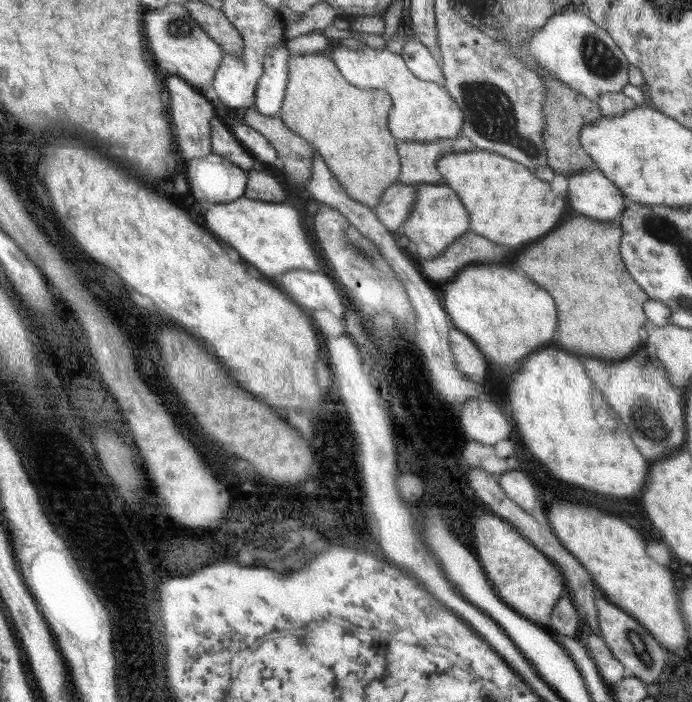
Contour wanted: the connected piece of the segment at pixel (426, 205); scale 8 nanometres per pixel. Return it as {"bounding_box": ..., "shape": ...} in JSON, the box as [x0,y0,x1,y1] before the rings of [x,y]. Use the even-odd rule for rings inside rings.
{"bounding_box":[397,184,469,259],"shape":[[[419,184],[416,187],[416,202],[409,217],[397,228],[397,237],[409,238],[415,255],[420,259],[436,258],[448,250],[450,243],[469,231],[469,213],[458,198],[457,191],[446,184]]]}

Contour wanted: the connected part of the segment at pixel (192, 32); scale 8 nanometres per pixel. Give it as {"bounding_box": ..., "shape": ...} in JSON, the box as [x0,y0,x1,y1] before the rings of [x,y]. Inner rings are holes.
{"bounding_box":[145,3,224,86],"shape":[[[166,3],[145,14],[145,32],[150,52],[156,65],[168,74],[178,76],[192,86],[204,86],[215,80],[214,74],[222,66],[224,48],[210,38],[205,30],[190,16],[184,5]]]}

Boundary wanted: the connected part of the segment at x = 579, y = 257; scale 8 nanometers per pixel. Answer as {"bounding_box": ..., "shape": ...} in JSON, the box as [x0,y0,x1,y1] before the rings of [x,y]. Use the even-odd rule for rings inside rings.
{"bounding_box":[516,213,649,361],"shape":[[[577,213],[578,216],[570,216],[562,226],[554,228],[544,240],[538,240],[536,244],[526,246],[516,262],[534,282],[542,282],[550,290],[550,294],[556,300],[558,308],[558,344],[560,348],[570,351],[575,355],[588,354],[589,357],[604,359],[605,361],[621,361],[631,357],[643,344],[640,342],[624,342],[624,340],[636,340],[640,336],[640,328],[646,324],[646,314],[643,304],[649,299],[646,290],[628,272],[622,257],[620,256],[620,243],[623,230],[618,220],[604,222]]]}

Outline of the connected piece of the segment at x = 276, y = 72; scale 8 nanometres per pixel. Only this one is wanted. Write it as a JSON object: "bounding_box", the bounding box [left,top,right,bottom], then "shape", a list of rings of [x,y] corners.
{"bounding_box":[255,43,292,116],"shape":[[[286,43],[278,47],[270,47],[265,54],[265,74],[257,84],[255,108],[260,114],[278,116],[284,102],[285,88],[288,78],[288,60],[292,56]]]}

